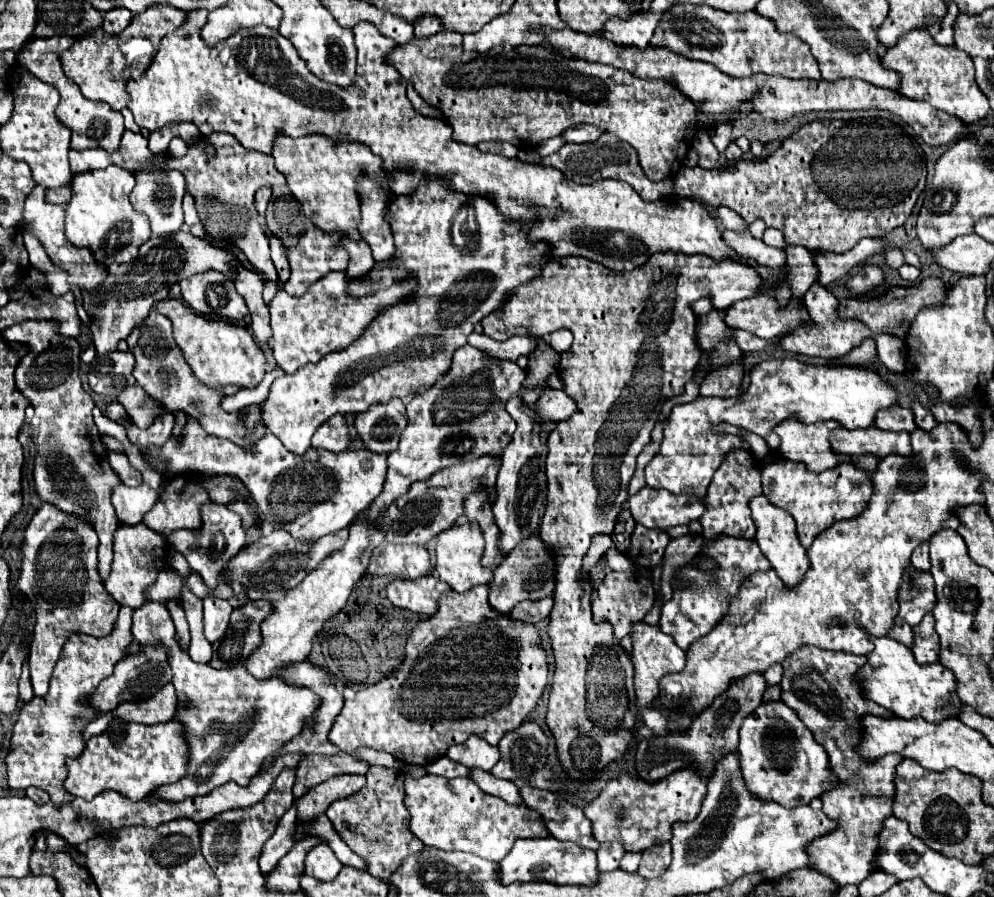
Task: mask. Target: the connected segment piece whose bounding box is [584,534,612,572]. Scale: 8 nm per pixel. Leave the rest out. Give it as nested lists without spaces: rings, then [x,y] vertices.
[[[598,534],[598,536],[594,536],[594,538],[592,538],[592,546],[590,546],[588,554],[584,556],[584,570],[590,572],[590,570],[598,564],[598,560],[600,560],[610,548],[612,548],[612,538],[610,538],[608,534]]]

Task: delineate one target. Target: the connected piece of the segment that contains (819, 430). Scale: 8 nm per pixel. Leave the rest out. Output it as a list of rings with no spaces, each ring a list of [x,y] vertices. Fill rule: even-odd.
[[[788,418],[778,424],[776,434],[780,436],[780,452],[782,456],[806,464],[812,472],[822,472],[838,465],[842,460],[850,460],[850,456],[836,456],[830,450],[828,434],[836,428],[842,428],[838,422],[814,422],[800,424],[796,418]]]

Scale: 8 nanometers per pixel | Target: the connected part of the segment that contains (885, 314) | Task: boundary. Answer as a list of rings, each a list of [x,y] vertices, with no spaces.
[[[922,278],[920,282],[908,286],[908,288],[892,288],[888,294],[882,294],[876,300],[864,300],[864,298],[846,298],[840,302],[840,314],[842,316],[856,316],[862,322],[868,324],[874,332],[886,332],[890,328],[896,328],[902,320],[914,320],[916,312],[926,304],[940,304],[944,300],[946,288],[944,282],[938,278]]]

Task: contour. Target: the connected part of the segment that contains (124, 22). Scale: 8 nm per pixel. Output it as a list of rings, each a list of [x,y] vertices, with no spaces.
[[[112,8],[110,12],[104,12],[104,22],[102,28],[108,32],[122,32],[122,28],[126,28],[132,20],[132,14],[124,8]]]

